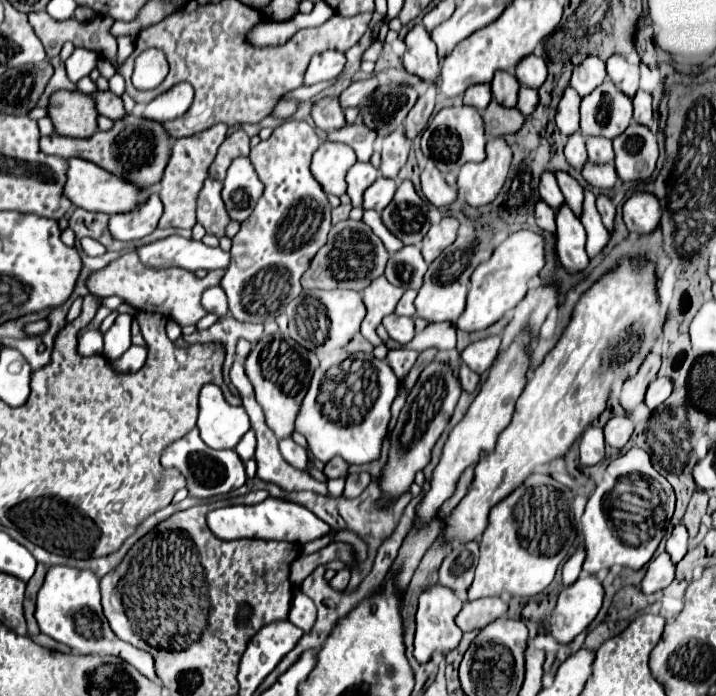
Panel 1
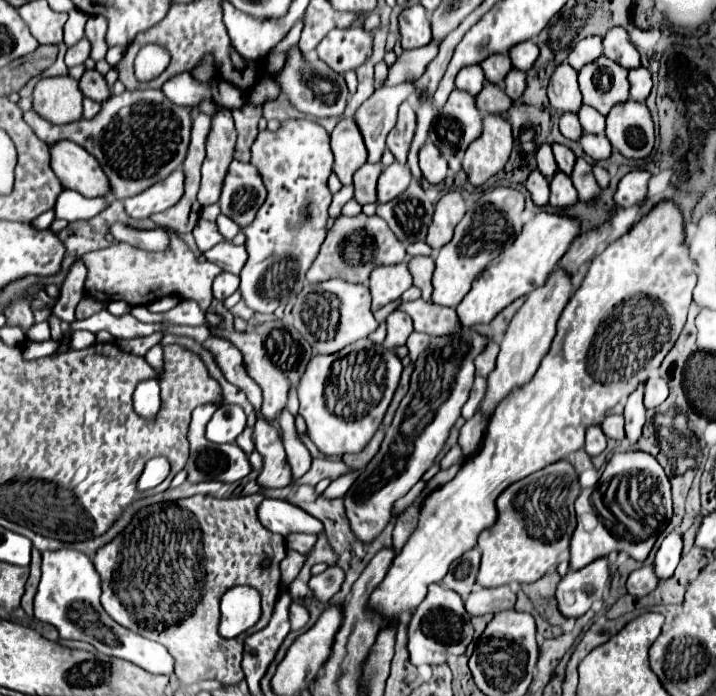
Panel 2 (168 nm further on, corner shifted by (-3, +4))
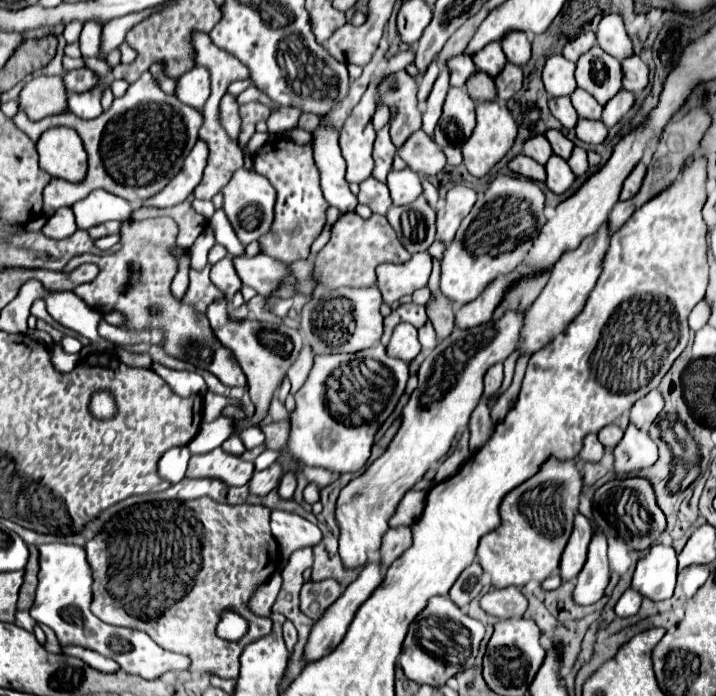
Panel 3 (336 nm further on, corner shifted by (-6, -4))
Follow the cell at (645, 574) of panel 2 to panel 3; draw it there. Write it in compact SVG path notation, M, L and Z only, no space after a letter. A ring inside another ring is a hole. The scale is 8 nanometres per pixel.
M626 589L626 593L618 599L614 611L616 611L618 617L632 617L632 615L638 613L640 603L642 603L640 593L636 593L634 589Z

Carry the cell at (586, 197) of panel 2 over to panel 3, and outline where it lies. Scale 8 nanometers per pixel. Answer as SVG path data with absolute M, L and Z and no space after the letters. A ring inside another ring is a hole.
M576 147L572 149L572 155L568 159L568 165L570 169L574 171L574 175L584 175L586 169L588 169L588 161L586 161L586 151L582 147Z

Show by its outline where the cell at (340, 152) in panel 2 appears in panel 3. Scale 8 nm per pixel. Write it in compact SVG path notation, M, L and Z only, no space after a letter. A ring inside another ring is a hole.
M376 79L368 91L364 93L362 101L354 107L352 115L346 119L344 127L340 129L340 149L342 149L342 157L346 161L346 181L348 183L362 183L364 179L368 179L372 175L372 169L374 169L374 159L372 159L372 143L374 143L374 127L372 127L372 115L376 111L376 101L374 101L374 95L376 95L376 83L380 79Z

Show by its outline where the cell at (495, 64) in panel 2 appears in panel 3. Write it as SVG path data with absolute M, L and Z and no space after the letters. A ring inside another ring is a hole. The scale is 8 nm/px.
M494 41L494 43L486 45L484 49L476 51L476 53L472 55L472 61L474 61L474 65L476 65L478 69L484 69L488 75L496 77L496 73L500 73L500 69L504 67L506 57L504 57L504 51L502 51L500 43Z

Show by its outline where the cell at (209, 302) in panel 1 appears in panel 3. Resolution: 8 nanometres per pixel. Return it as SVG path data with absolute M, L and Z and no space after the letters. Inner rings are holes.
M226 255L216 265L212 265L210 279L228 299L232 299L234 293L242 287L242 281L240 281L240 277L234 269L234 263L232 263L232 255Z

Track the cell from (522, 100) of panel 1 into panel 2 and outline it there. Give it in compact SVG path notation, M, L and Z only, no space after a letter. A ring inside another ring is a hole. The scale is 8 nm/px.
M511 69L509 75L505 77L505 93L513 99L513 101L519 101L521 95L525 93L527 89L527 75L517 71L517 69Z

